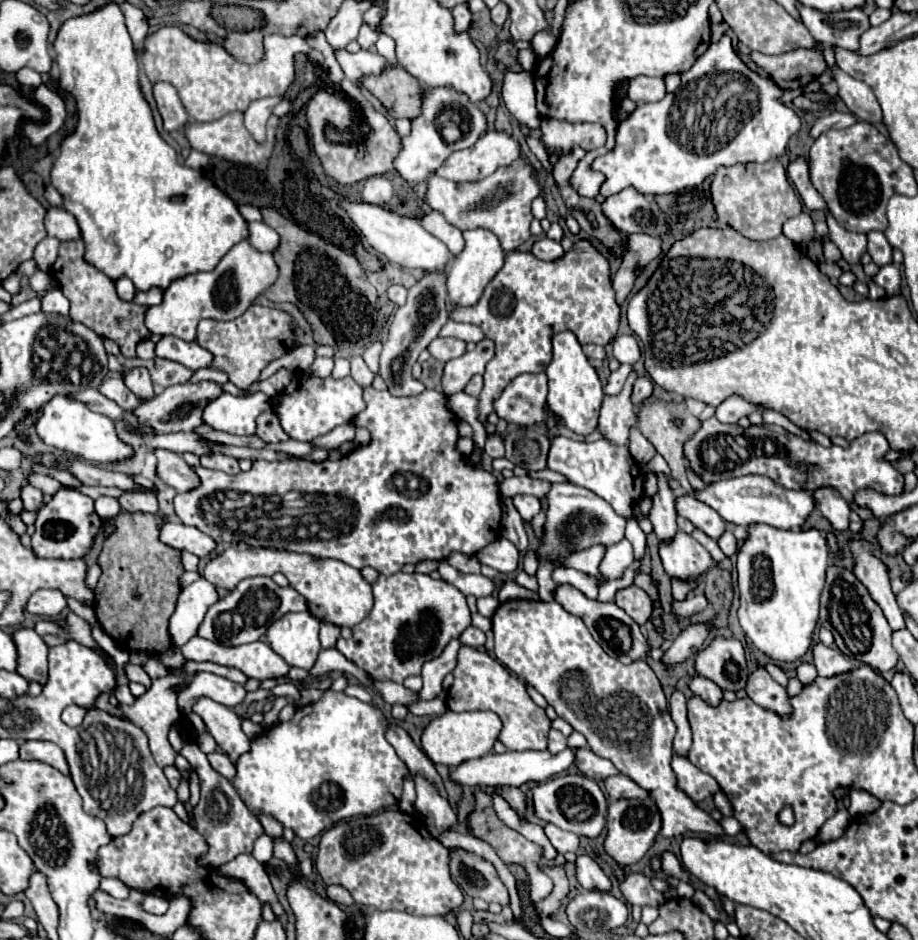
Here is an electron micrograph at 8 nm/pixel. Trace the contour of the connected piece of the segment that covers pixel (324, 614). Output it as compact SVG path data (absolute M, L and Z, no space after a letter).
M232 544L220 556L208 562L204 570L204 578L214 586L232 590L240 580L250 576L272 576L282 572L288 582L306 598L310 614L314 614L322 622L330 622L336 626L356 626L362 622L372 610L372 590L370 584L360 576L360 570L340 562L340 560L320 560L310 554L294 554L284 550L268 550L268 548L252 548Z

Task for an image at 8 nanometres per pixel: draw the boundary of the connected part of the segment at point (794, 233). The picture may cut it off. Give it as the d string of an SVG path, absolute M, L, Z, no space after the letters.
M802 212L802 214L794 216L794 218L790 218L790 220L784 224L784 234L786 234L792 242L796 242L798 246L814 242L816 232L814 232L814 222L812 222L810 214Z

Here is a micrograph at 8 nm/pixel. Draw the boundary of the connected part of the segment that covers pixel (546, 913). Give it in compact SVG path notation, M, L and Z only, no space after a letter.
M540 866L540 870L546 876L550 876L554 888L544 900L536 902L536 912L540 918L554 918L570 896L570 882L568 882L568 876L562 866Z

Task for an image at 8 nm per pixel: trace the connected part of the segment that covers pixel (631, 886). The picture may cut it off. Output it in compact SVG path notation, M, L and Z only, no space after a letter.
M632 872L620 882L620 890L628 904L632 906L654 906L658 908L666 898L652 888L652 882L642 872Z

